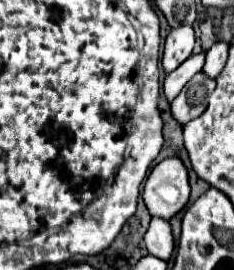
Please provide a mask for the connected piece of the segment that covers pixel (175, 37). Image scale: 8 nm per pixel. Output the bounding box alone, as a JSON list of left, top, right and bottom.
[162,27,194,73]

